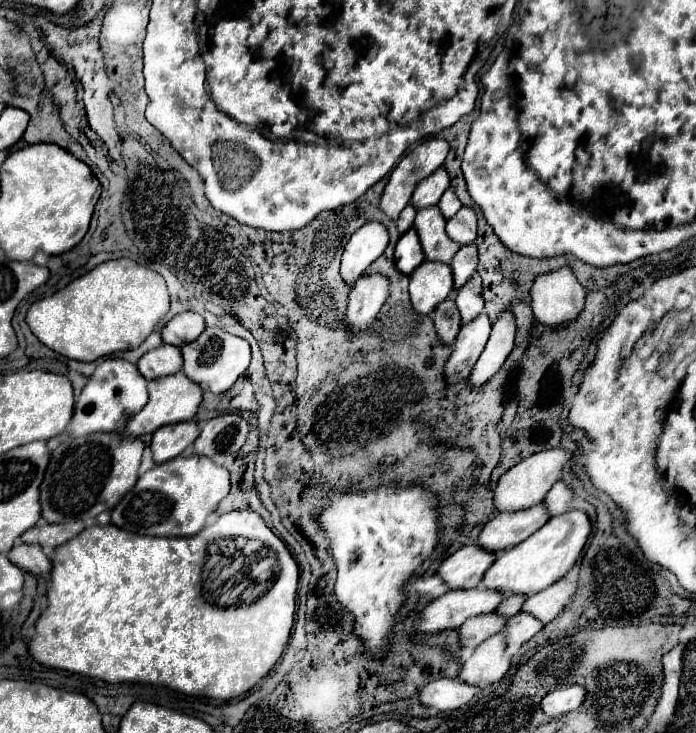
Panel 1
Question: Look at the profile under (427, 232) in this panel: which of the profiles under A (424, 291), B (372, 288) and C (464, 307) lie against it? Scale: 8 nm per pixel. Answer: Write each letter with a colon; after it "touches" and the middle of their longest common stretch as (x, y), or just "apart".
A: touches (437, 262)
B: apart
C: apart

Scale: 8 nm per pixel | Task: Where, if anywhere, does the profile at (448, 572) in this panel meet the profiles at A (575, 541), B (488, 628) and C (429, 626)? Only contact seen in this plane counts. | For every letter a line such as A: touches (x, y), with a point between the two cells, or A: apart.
A: touches (487, 569)
B: apart
C: touches (464, 588)

